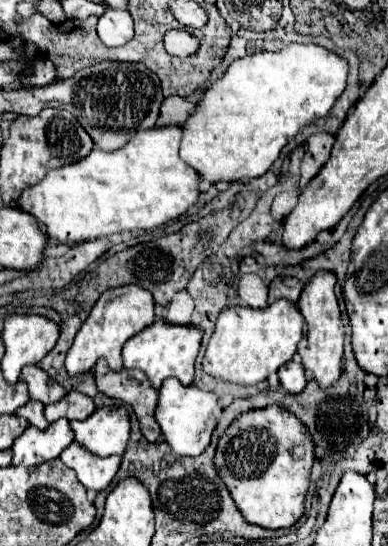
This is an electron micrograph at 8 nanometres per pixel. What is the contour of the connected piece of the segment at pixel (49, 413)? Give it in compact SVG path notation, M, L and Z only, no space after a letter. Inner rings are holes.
M69 391L63 399L45 407L45 417L49 423L53 423L61 417L73 421L73 419L87 419L93 411L95 411L95 403L91 397L87 397L79 391Z

